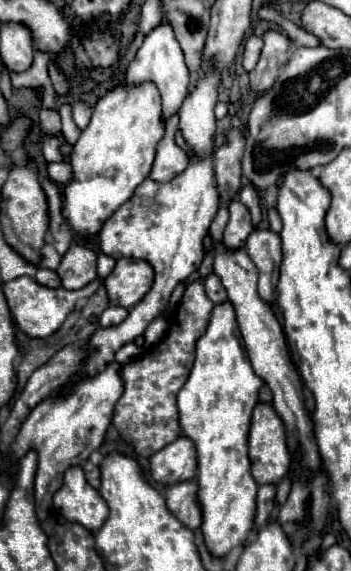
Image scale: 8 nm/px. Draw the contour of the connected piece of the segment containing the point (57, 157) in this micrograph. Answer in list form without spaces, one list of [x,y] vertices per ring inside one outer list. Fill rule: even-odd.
[[[59,135],[59,137],[45,137],[45,141],[43,141],[43,155],[45,155],[45,159],[51,163],[51,161],[61,161],[63,159],[63,155],[59,153],[59,145],[61,143],[65,143],[65,139]]]

